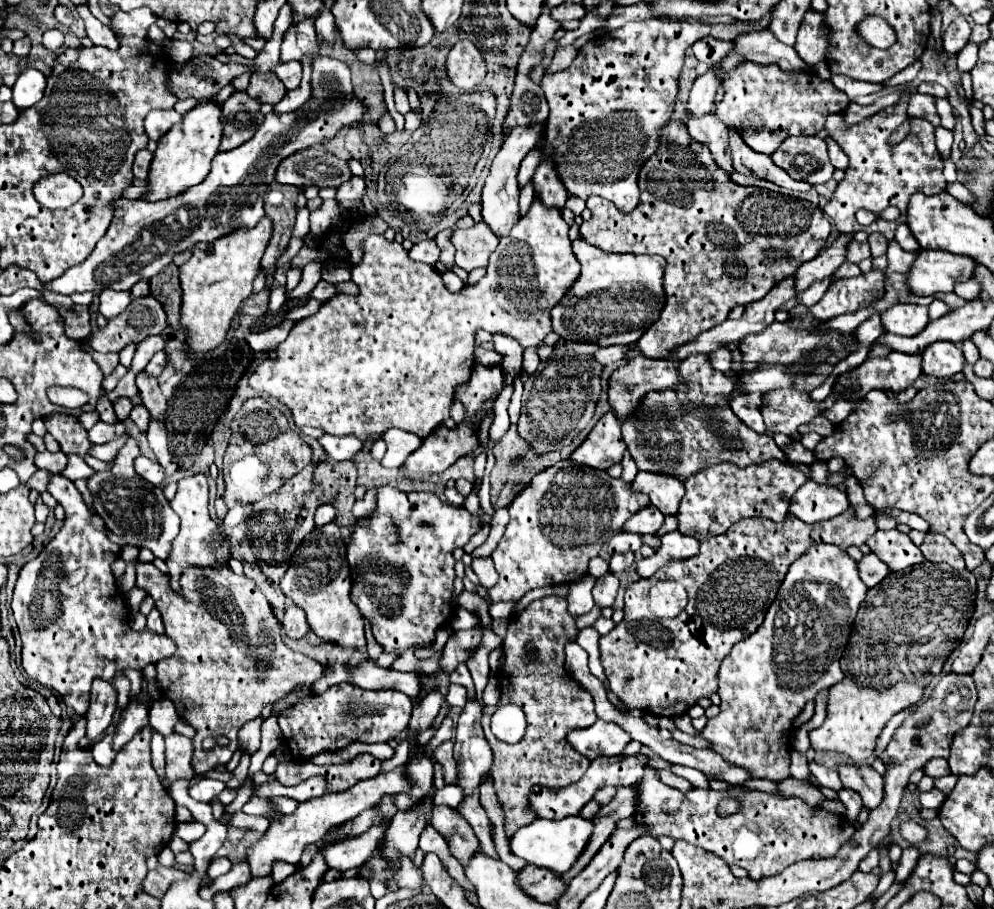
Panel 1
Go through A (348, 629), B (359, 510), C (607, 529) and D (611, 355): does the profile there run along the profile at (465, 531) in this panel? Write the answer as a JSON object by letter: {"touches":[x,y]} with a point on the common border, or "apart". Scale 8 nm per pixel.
{"A":{"touches":[351,584]},"B":{"touches":[373,507]},"C":"apart","D":"apart"}

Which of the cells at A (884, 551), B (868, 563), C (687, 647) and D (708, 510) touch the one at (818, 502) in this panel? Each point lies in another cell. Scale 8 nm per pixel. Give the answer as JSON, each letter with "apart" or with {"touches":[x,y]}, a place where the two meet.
{"A":"apart","B":"apart","C":{"touches":[816,521]},"D":{"touches":[795,493]}}

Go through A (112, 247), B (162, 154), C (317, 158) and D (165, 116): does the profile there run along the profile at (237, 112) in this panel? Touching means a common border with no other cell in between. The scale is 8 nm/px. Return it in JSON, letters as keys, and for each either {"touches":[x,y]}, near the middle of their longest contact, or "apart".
{"A":{"touches":[247,139]},"B":{"touches":[223,127]},"C":"apart","D":"apart"}

